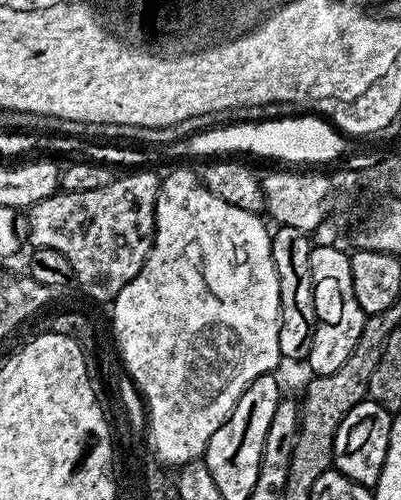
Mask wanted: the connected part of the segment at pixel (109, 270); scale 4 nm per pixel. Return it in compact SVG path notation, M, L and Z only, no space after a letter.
M136 168L113 177L110 184L102 188L94 188L90 192L66 190L51 194L46 200L34 204L27 211L28 238L33 247L41 250L57 250L70 260L70 268L74 268L79 289L84 289L92 298L104 304L111 303L113 298L138 276L142 264L152 247L156 231L156 205L160 191L161 175L152 170Z

